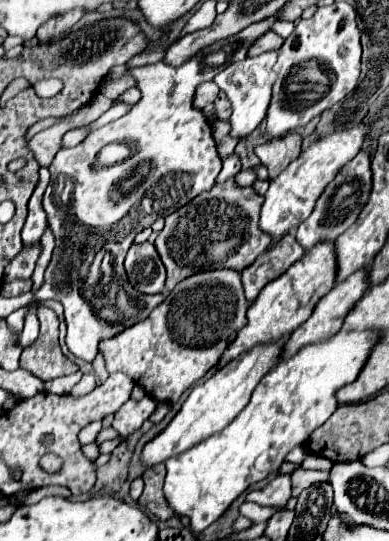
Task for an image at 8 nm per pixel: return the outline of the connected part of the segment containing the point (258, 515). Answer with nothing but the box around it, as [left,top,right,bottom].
[240,502,280,524]

